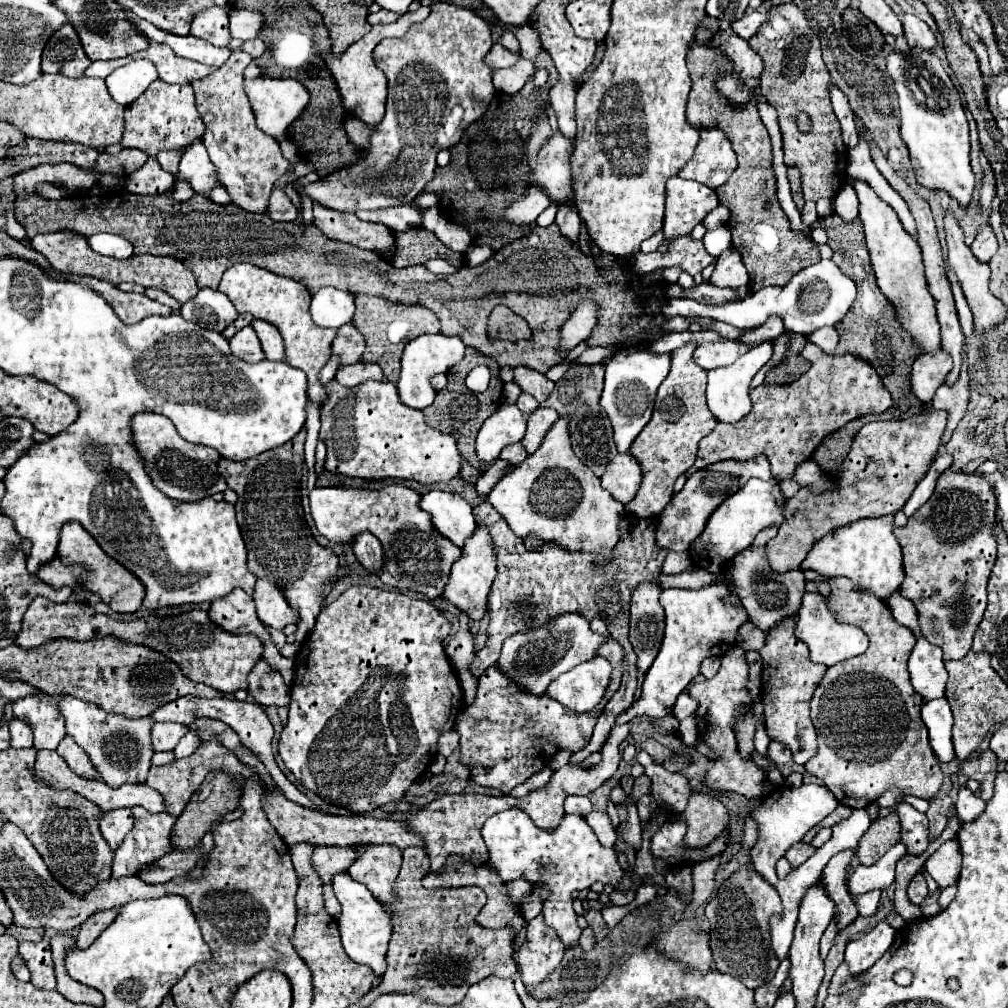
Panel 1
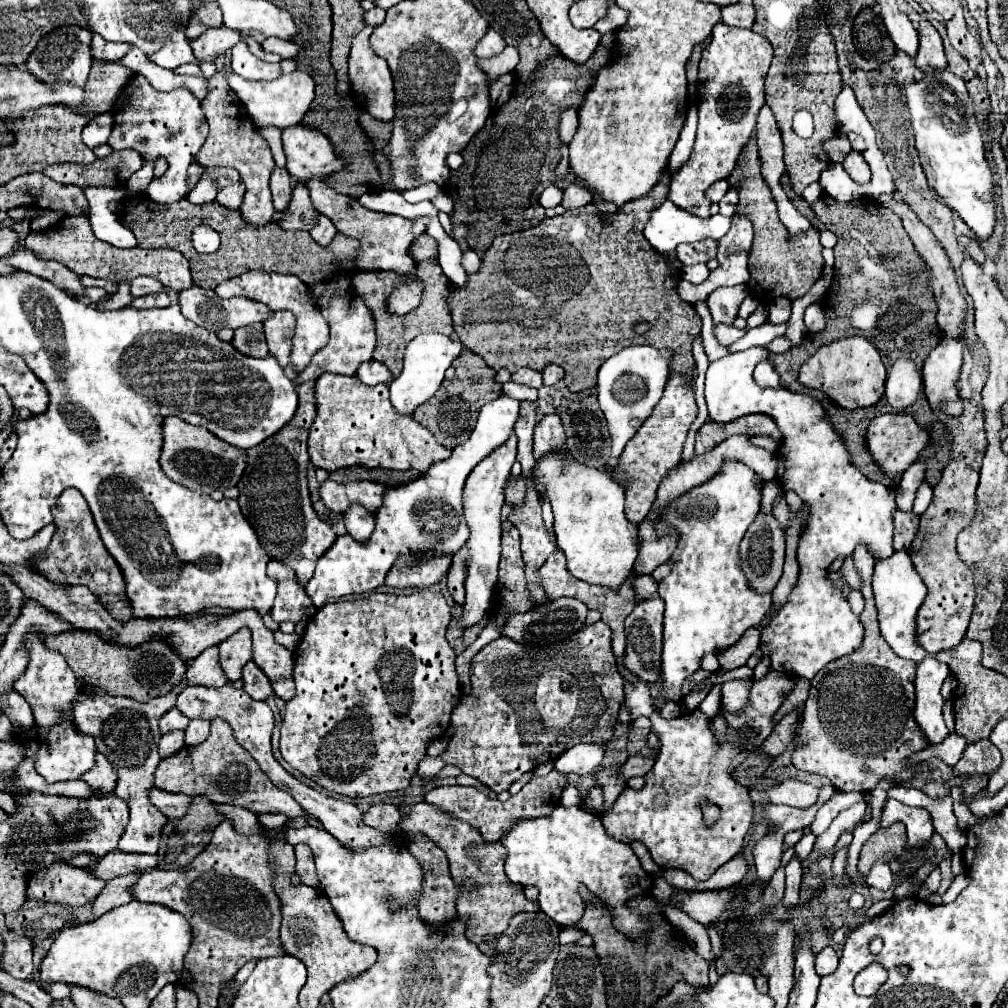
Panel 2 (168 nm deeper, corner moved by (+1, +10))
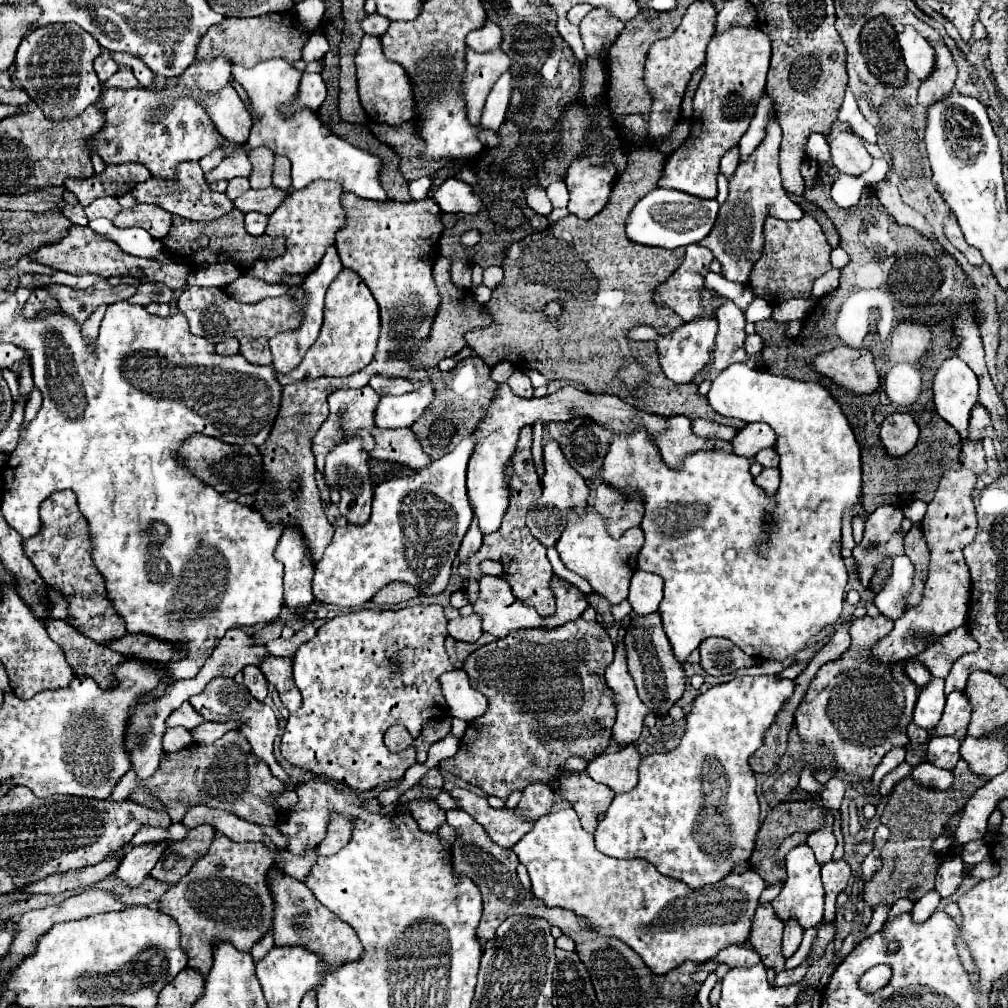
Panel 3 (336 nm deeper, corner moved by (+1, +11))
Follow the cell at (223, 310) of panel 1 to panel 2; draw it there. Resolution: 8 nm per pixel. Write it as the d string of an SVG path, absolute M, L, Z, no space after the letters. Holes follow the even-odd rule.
M192 285L190 289L184 289L178 293L178 303L182 307L182 315L188 317L190 321L194 321L196 325L218 333L220 329L238 329L238 327L246 327L252 323L264 323L272 317L272 309L266 307L264 303L256 303L250 299L242 299L242 297L234 297L234 299L220 299L212 289L204 289L198 285Z

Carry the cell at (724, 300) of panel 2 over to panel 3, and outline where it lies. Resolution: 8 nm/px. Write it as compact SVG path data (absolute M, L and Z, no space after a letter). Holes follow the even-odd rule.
M724 298L722 306L716 310L718 334L714 350L714 370L722 370L734 362L746 362L748 354L744 350L744 312L730 300Z

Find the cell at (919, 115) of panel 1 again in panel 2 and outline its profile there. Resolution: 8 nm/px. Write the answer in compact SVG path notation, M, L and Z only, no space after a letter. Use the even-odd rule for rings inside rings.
M946 69L924 75L922 81L908 83L906 95L916 133L916 149L932 193L956 211L980 241L988 241L996 225L994 179L984 155L984 139L976 121L974 101L964 81Z

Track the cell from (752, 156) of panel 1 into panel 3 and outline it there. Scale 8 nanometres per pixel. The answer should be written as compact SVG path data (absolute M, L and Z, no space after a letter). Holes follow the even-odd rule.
M804 214L796 222L784 222L768 216L768 220L764 222L764 238L764 252L754 264L748 282L754 294L770 302L770 306L778 306L780 302L790 298L810 298L814 280L832 268L832 246L826 242L820 224L808 214Z

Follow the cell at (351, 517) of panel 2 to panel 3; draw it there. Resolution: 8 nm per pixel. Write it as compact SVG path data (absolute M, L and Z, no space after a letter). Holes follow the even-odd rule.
M358 432L354 438L340 442L328 456L326 456L326 470L324 478L330 486L340 490L340 514L356 526L362 526L370 518L370 504L372 504L372 482L368 474L368 450L372 450L374 438L370 432Z

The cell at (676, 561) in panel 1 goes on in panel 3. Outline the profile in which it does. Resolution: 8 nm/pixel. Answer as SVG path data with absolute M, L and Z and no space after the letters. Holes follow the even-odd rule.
M644 570L634 572L628 600L632 602L632 608L638 616L658 612L658 604L662 600L662 584L662 576L658 574Z

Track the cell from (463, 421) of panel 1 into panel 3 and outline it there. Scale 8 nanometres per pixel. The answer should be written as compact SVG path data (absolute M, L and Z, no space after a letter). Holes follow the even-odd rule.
M478 356L460 360L456 368L452 368L450 372L434 370L430 380L436 390L434 400L424 410L420 420L412 424L412 430L420 438L424 452L430 454L432 460L438 460L444 454L452 452L462 438L470 436L476 430L478 422L484 418L486 408L490 408L490 402L492 402L492 396L496 394L498 384L490 378L490 368Z

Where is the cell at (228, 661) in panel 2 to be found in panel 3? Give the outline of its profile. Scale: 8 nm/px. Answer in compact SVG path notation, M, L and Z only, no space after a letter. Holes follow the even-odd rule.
M284 620L270 622L270 624L266 624L266 626L264 626L260 632L252 634L250 638L254 640L254 644L266 644L268 640L274 640L274 638L278 638L278 636L280 636L280 632L282 632L282 626L284 626Z

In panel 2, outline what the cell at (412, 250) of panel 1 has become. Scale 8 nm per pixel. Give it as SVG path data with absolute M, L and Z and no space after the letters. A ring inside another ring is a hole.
M426 233L420 235L412 247L410 247L410 255L414 261L424 261L424 259L436 259L438 257L438 243L428 237Z

